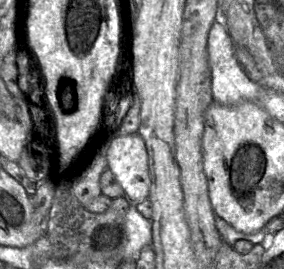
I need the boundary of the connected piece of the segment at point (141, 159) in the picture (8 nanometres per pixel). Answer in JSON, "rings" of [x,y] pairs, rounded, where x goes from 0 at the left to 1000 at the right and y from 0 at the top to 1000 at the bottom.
{"rings":[[[486,494],[405,509],[380,539],[377,599],[377,621],[465,758],[525,732],[535,680],[525,580],[514,535]]]}

